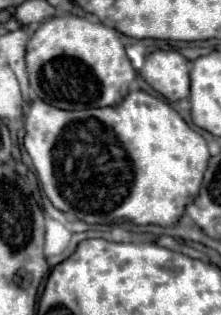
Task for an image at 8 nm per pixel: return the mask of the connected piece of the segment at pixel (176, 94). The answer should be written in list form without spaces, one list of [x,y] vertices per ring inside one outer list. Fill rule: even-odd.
[[[156,50],[152,52],[144,66],[138,70],[140,76],[166,100],[176,102],[188,98],[190,62],[176,50]]]

